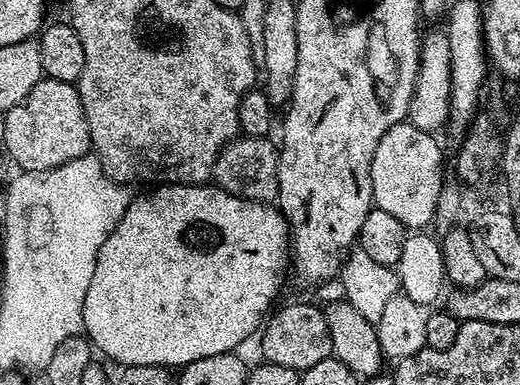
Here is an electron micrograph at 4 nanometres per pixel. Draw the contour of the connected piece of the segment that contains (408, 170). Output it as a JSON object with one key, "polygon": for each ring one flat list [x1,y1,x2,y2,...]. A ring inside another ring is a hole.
{"polygon":[[409,121,398,122,381,138,370,168,374,207,388,212,411,230,421,230,432,223,437,200,445,183,443,154,434,138,430,131,417,129]]}

